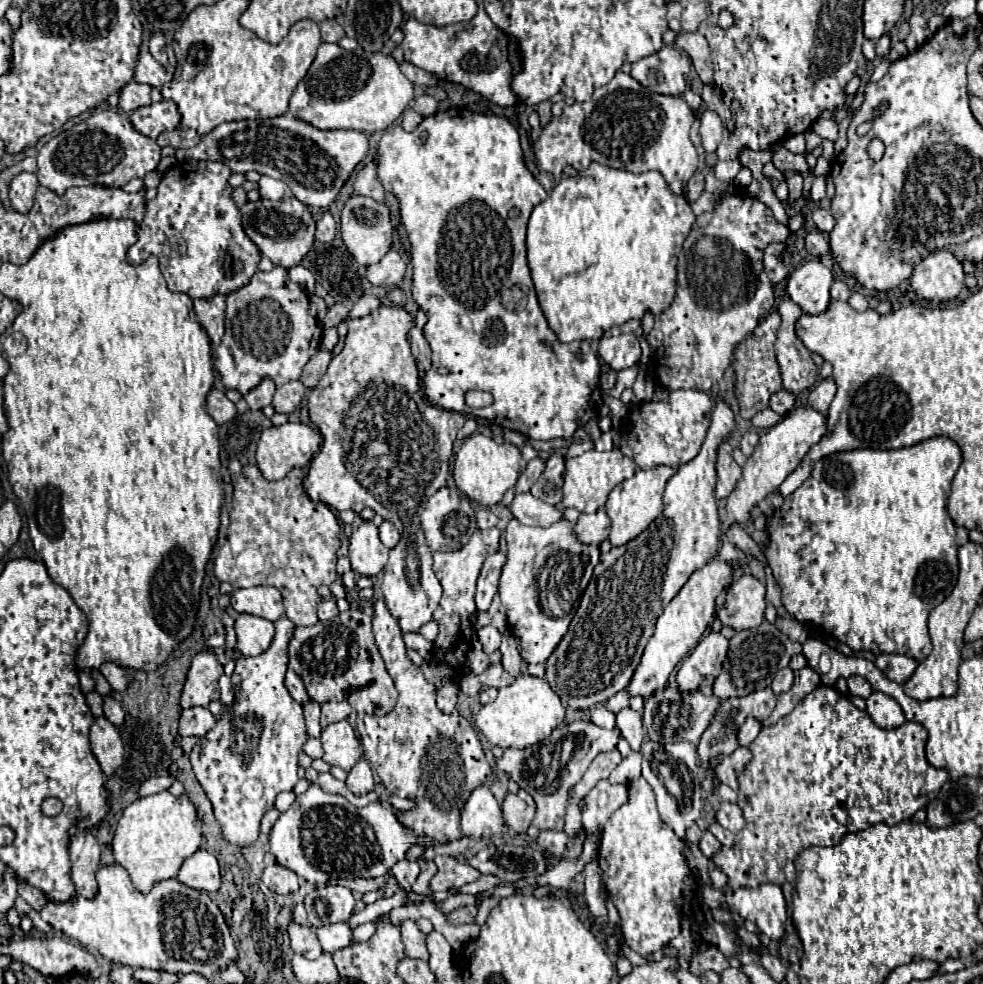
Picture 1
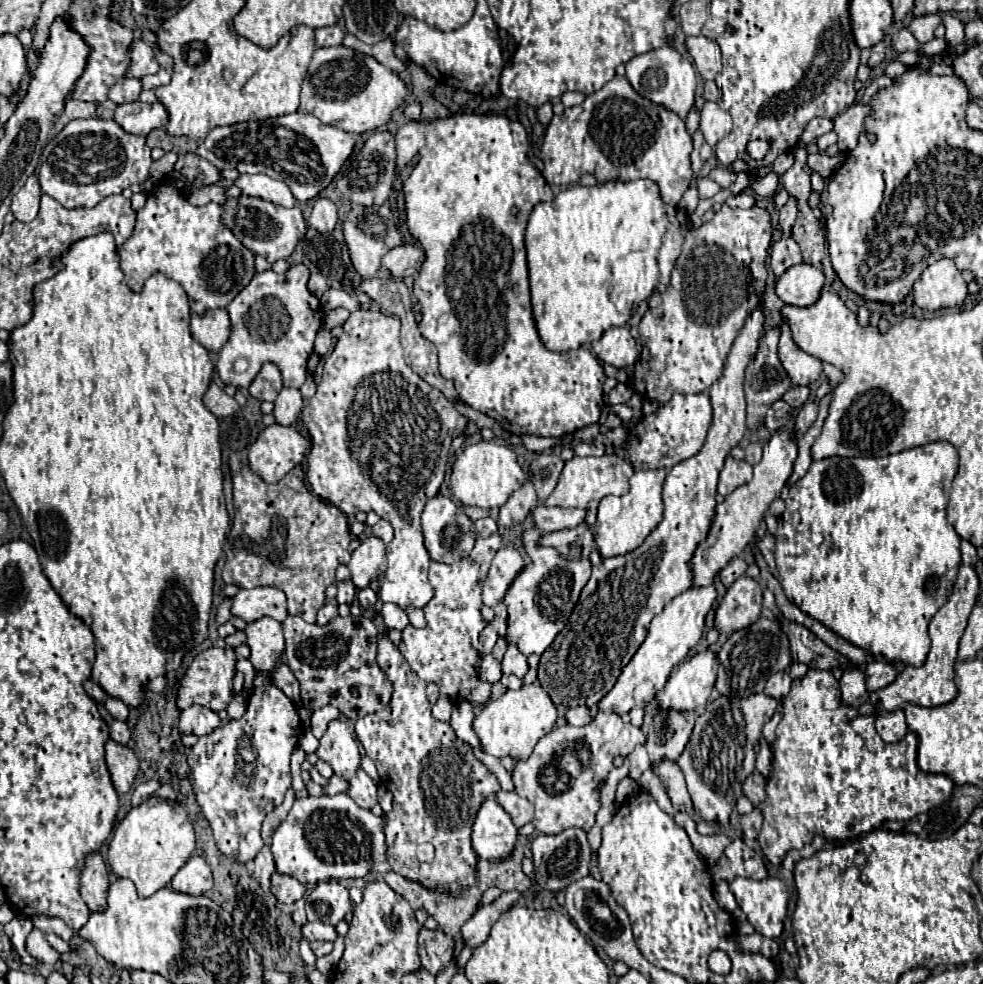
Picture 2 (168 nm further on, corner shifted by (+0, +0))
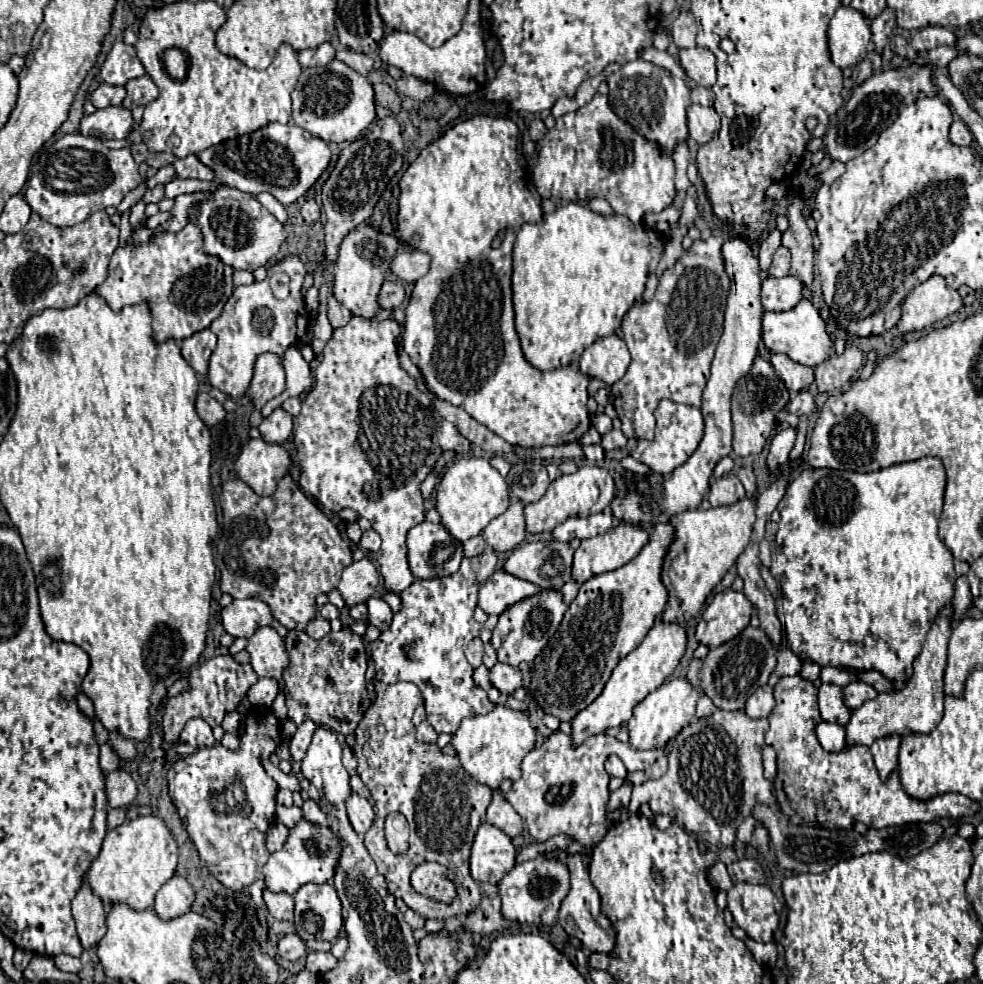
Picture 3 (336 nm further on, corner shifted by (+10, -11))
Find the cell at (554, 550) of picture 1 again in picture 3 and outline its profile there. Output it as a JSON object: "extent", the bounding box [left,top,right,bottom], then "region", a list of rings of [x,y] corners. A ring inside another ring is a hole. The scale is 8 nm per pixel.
{"extent":[491,589,567,665],"region":[[[549,589],[549,591],[539,591],[537,595],[521,603],[515,603],[505,613],[501,613],[499,623],[495,625],[493,637],[491,637],[491,645],[495,647],[499,661],[509,663],[509,665],[519,665],[521,661],[533,663],[533,659],[541,653],[541,649],[557,631],[565,611],[567,611],[567,605],[563,603],[561,593]]]}

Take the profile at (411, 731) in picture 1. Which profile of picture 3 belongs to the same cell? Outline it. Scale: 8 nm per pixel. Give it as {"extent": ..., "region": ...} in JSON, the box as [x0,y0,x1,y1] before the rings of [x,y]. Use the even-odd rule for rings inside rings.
{"extent":[355,681,491,921],"region":[[[375,681],[377,701],[365,713],[365,719],[355,731],[357,773],[375,801],[375,823],[365,833],[365,847],[375,859],[377,867],[389,881],[395,897],[401,897],[409,909],[425,919],[445,921],[455,915],[473,913],[481,903],[479,883],[469,873],[469,853],[473,837],[481,825],[485,809],[491,803],[491,789],[477,783],[459,763],[455,755],[443,755],[437,745],[417,743],[413,727],[413,711],[423,703],[423,695],[415,683],[409,685],[383,685]],[[399,811],[413,827],[411,845],[405,855],[393,855],[385,843],[383,821],[387,813]],[[423,861],[435,861],[455,873],[457,899],[449,905],[435,903],[417,895],[409,883],[411,871]]]}

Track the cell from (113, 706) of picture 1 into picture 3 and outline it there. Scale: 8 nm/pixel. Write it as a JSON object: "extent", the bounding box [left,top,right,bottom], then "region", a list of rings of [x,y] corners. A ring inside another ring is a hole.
{"extent":[99,743,119,775],"region":[[[109,743],[101,745],[99,765],[101,765],[101,769],[103,769],[103,773],[105,773],[105,775],[109,775],[109,773],[117,771],[117,767],[119,767],[119,757],[117,757],[117,753],[111,749],[111,745],[109,745]]]}

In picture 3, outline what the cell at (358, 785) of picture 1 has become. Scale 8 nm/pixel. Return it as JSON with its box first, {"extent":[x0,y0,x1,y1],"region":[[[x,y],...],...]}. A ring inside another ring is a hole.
{"extent":[347,793,375,840],"region":[[[353,793],[349,797],[349,803],[347,803],[347,813],[349,813],[349,820],[353,829],[363,840],[367,829],[373,825],[373,819],[375,819],[371,803],[365,797],[359,797],[357,793]]]}

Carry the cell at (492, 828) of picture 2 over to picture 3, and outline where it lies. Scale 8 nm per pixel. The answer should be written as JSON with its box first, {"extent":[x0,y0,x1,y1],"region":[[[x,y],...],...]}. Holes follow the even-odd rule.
{"extent":[471,823,515,885],"region":[[[483,823],[471,847],[471,875],[479,883],[499,885],[499,881],[515,867],[515,847],[511,839],[497,827]]]}

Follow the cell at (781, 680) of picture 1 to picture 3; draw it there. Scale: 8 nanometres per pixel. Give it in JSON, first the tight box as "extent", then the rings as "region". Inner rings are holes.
{"extent":[743,685,775,719],"region":[[[763,685],[763,687],[759,687],[759,689],[747,699],[743,711],[745,711],[751,719],[761,719],[761,717],[767,717],[773,707],[775,707],[773,689],[771,689],[769,685]]]}

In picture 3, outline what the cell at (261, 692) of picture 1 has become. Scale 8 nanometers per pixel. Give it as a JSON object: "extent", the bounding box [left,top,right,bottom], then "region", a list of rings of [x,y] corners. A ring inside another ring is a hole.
{"extent":[167,711,281,893],"region":[[[265,711],[265,717],[247,717],[245,731],[239,739],[241,739],[241,747],[237,751],[229,751],[219,743],[213,749],[197,749],[195,753],[181,757],[167,773],[169,797],[173,805],[177,807],[177,815],[181,817],[181,823],[199,853],[201,865],[219,883],[223,883],[227,889],[235,893],[241,893],[245,887],[249,887],[261,875],[261,867],[269,859],[265,837],[267,837],[269,825],[275,819],[273,817],[275,815],[275,795],[279,787],[265,773],[259,759],[269,757],[281,743],[281,723],[271,711]]]}

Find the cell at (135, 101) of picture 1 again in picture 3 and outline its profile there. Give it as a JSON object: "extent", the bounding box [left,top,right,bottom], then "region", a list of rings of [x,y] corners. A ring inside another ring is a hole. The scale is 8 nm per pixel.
{"extent":[89,81,125,109],"region":[[[101,81],[99,87],[89,95],[89,99],[97,109],[103,109],[109,105],[121,105],[121,101],[125,99],[125,89],[115,87],[115,85],[107,85]]]}

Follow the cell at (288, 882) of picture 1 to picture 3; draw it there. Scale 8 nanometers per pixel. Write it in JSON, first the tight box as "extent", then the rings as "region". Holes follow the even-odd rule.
{"extent":[263,889,293,921],"region":[[[269,889],[263,891],[263,899],[267,903],[269,913],[279,921],[291,921],[293,919],[293,897],[287,893],[273,893]]]}

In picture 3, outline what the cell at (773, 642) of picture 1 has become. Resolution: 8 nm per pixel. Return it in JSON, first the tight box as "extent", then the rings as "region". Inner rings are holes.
{"extent":[699,627,775,711],"region":[[[745,627],[743,633],[739,633],[735,639],[715,647],[709,651],[709,655],[703,659],[703,667],[699,669],[699,681],[703,693],[713,699],[713,703],[719,709],[725,711],[737,711],[743,709],[745,699],[757,689],[763,687],[769,679],[769,675],[775,669],[775,647],[771,639],[765,635],[763,629]]]}

